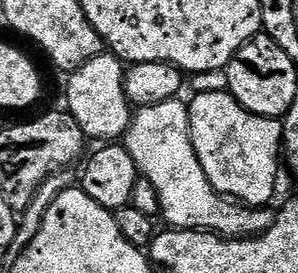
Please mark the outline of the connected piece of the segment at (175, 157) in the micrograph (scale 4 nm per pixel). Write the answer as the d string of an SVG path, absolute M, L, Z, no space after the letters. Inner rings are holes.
M174 98L140 109L130 122L123 143L131 158L135 158L138 173L155 186L161 207L159 216L166 220L169 228L195 228L226 238L248 238L272 226L275 215L272 207L250 208L213 189L193 149L189 105L184 99Z

